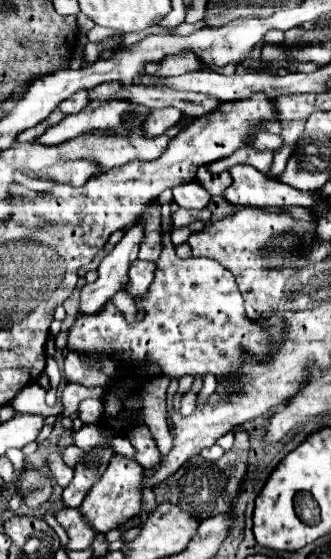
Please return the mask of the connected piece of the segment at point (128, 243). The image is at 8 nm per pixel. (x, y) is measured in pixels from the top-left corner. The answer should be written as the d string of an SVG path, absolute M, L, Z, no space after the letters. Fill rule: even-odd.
M142 222L128 228L124 238L114 246L114 250L104 256L104 260L98 266L98 280L86 284L80 292L80 312L100 312L104 304L128 284L128 268L138 256L138 246L144 238L142 230Z

